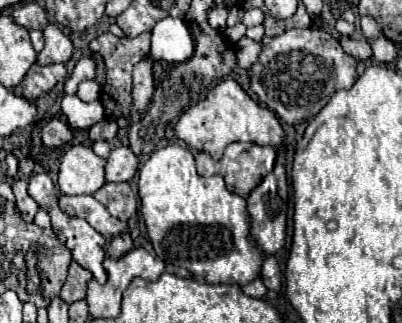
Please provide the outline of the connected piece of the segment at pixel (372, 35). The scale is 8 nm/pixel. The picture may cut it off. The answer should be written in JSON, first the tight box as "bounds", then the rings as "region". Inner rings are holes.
{"bounds":[361,17,381,41],"region":[[[361,17],[361,33],[369,41],[373,41],[373,39],[377,39],[381,35],[381,29],[379,29],[377,21],[373,21],[373,17]]]}

